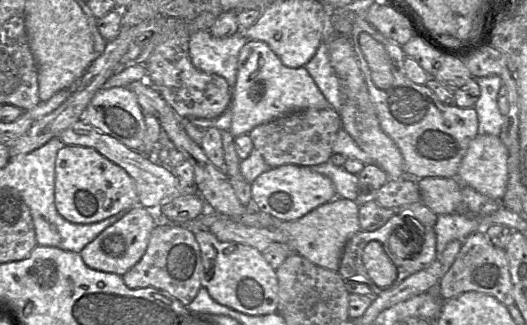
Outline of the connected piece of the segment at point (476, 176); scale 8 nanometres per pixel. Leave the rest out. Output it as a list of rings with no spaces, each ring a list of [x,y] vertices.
[[[477,135],[469,143],[456,178],[462,185],[501,200],[508,180],[508,150],[499,136]]]

